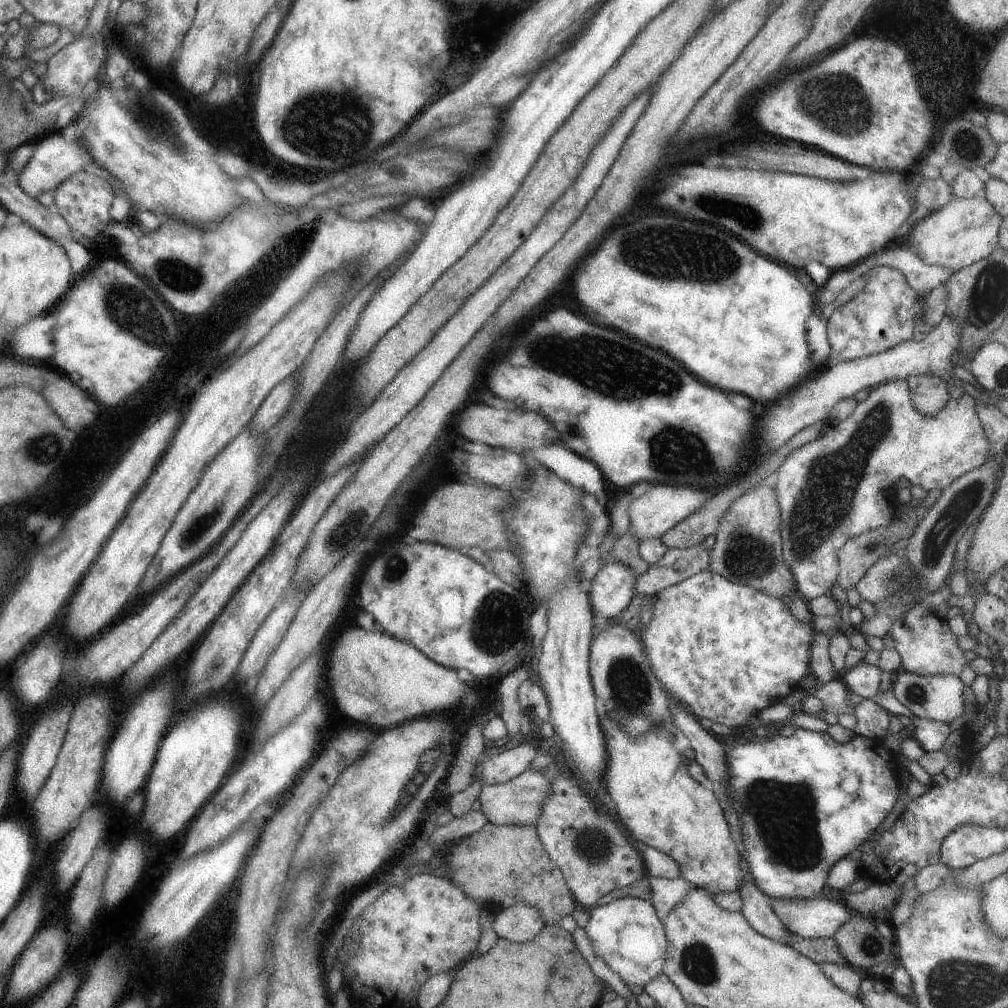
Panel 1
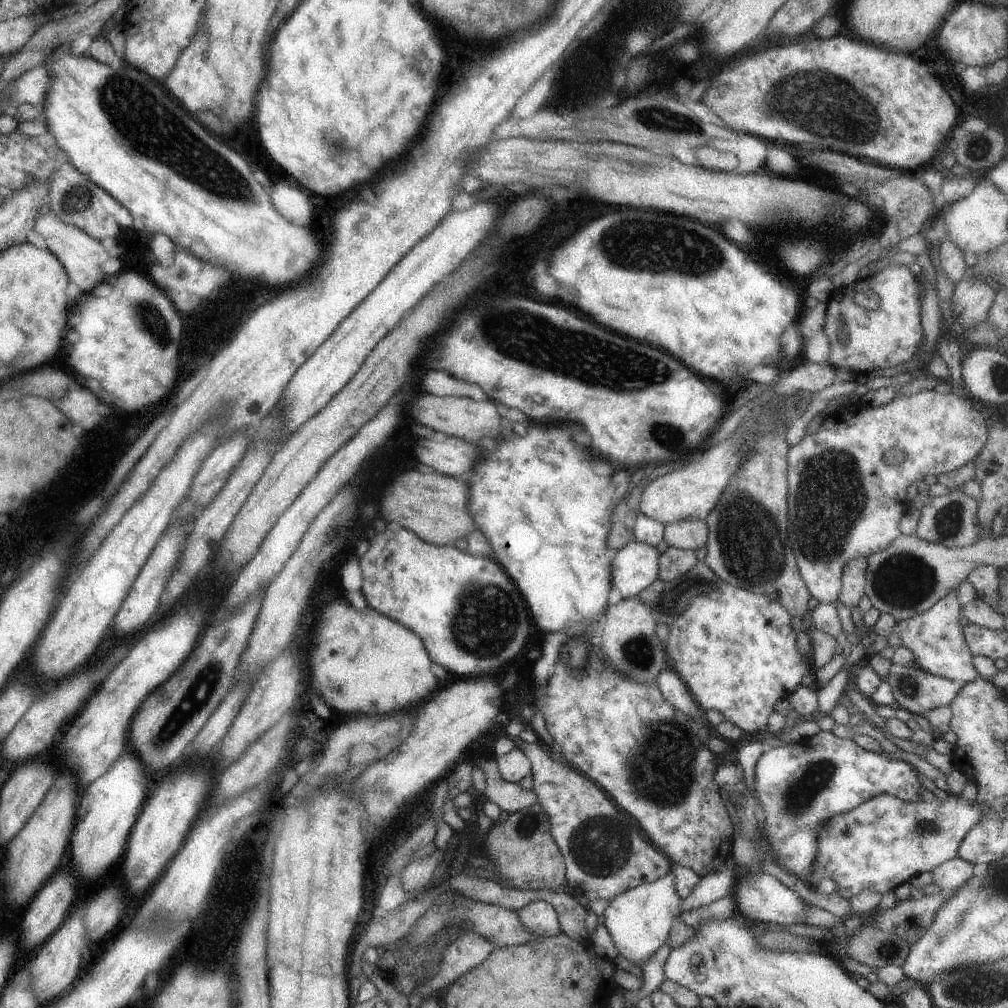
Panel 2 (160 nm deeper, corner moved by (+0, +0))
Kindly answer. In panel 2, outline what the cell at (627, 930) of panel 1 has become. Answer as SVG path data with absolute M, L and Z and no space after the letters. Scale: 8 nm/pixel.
M667 873L653 882L643 883L616 894L603 912L602 925L609 932L617 955L639 967L659 946L668 942L669 928L681 912L674 876Z

